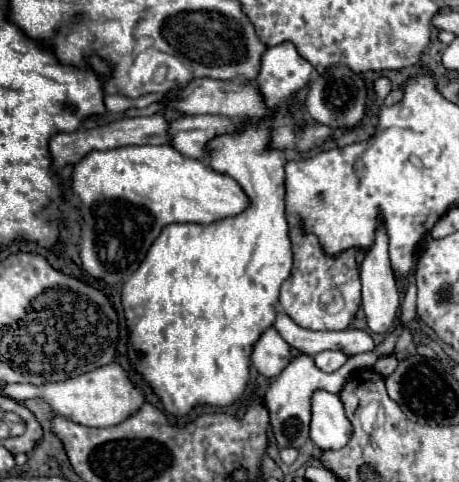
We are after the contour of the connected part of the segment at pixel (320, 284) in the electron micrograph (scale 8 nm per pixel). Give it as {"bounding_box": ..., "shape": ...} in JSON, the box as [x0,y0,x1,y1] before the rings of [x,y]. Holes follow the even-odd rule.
{"bounding_box":[280,215,360,331],"shape":[[[290,215],[288,223],[290,223],[294,265],[290,277],[282,283],[280,289],[280,309],[292,321],[296,321],[300,327],[306,329],[314,329],[314,331],[348,329],[360,307],[360,277],[356,269],[356,251],[350,249],[340,255],[328,257],[324,255],[318,239],[302,231],[300,219],[296,215]],[[330,291],[334,291],[336,295],[326,295]]]}

